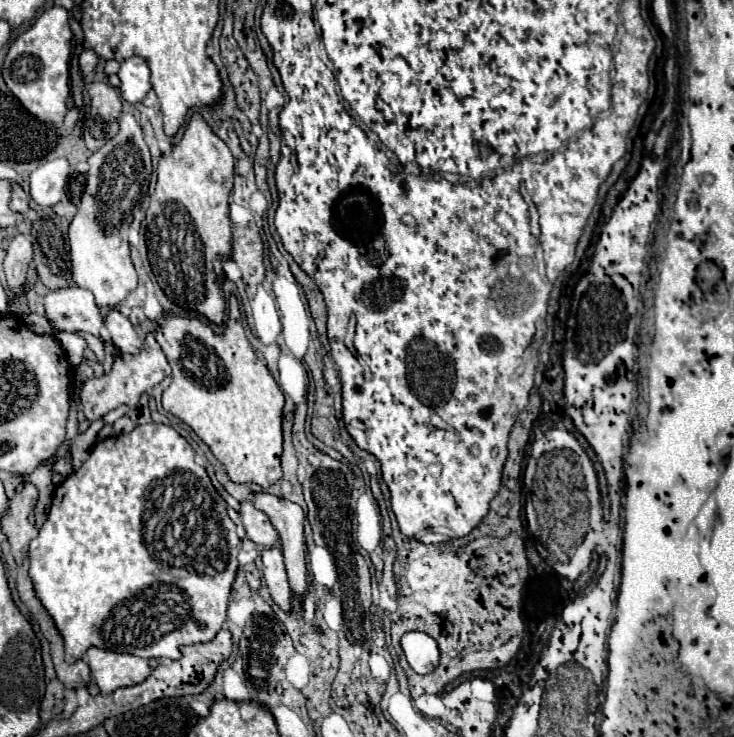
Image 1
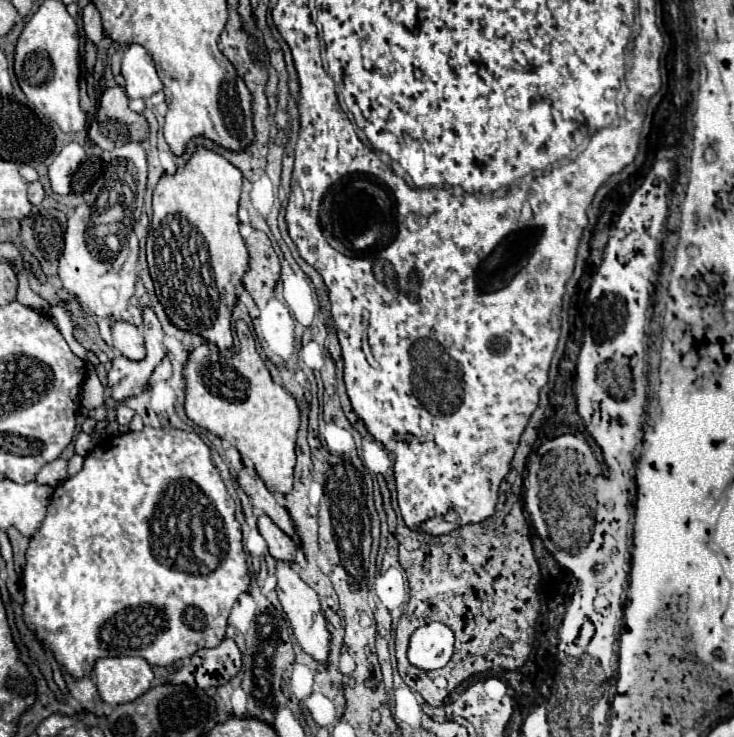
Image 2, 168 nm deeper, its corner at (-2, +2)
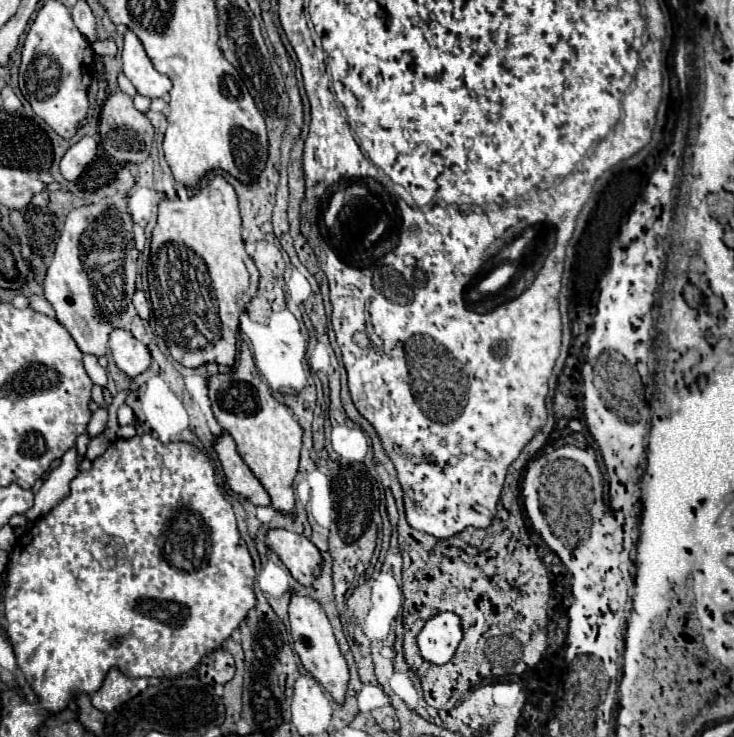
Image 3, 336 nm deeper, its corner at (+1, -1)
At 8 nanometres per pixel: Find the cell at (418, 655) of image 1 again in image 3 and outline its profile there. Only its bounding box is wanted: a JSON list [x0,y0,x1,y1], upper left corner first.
[417,612,463,664]

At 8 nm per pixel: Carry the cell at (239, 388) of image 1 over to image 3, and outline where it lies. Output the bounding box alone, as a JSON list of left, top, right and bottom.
[209,344,303,516]

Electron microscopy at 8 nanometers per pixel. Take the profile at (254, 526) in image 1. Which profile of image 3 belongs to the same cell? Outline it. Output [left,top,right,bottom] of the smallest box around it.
[267,530,323,584]

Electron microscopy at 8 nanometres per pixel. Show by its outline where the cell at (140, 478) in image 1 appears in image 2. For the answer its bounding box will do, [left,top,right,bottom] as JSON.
[22,427,250,679]

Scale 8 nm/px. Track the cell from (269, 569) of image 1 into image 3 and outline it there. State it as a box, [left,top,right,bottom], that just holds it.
[289,594,349,704]

